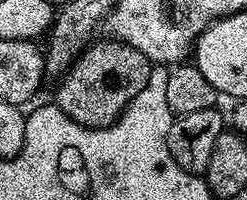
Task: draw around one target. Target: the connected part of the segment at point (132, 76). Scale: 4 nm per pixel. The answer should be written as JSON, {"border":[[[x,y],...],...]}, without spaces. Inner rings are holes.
{"border":[[[93,40],[87,46],[89,49],[85,48],[68,66],[68,72],[59,78],[60,86],[56,89],[54,103],[80,125],[111,125],[134,99],[134,95],[146,87],[146,79],[153,68],[142,51],[132,49],[125,41],[107,40]]]}

